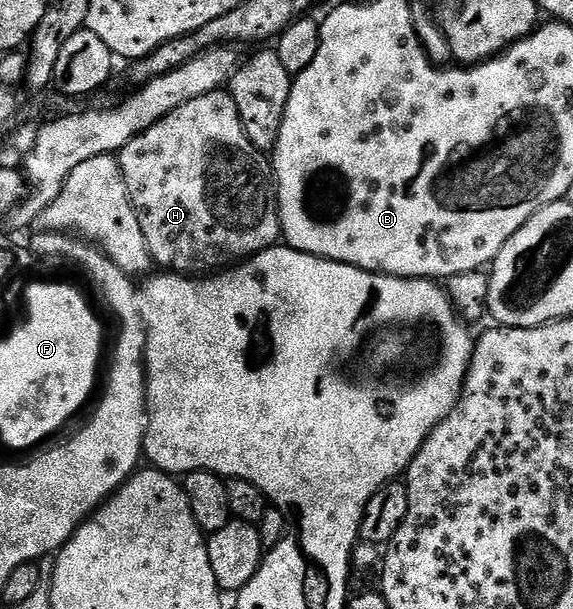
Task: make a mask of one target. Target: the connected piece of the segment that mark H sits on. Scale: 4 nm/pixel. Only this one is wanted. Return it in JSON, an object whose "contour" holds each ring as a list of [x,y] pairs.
{"contour":[[[220,91],[201,95],[201,99],[189,99],[189,103],[181,103],[177,111],[165,115],[165,119],[149,127],[141,135],[137,135],[124,149],[117,154],[121,175],[128,188],[128,197],[135,208],[137,219],[140,220],[142,234],[148,244],[149,255],[160,270],[170,271],[180,275],[211,275],[222,271],[244,259],[254,257],[264,249],[272,248],[280,240],[281,226],[279,224],[279,198],[273,176],[273,165],[268,154],[262,153],[253,143],[249,143],[249,135],[245,135],[245,127],[241,115],[237,111],[237,103],[230,92]]]}

